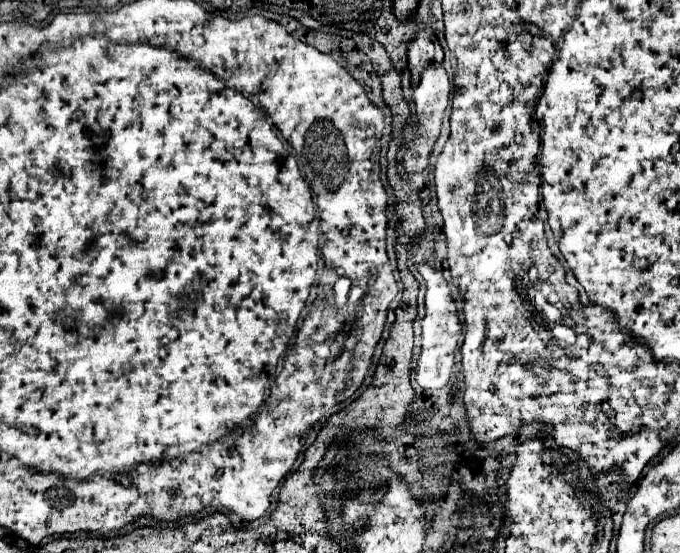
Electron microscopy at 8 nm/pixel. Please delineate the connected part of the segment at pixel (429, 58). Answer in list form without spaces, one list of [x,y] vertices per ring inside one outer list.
[[[430,28],[422,30],[418,34],[418,38],[412,40],[408,46],[408,62],[410,62],[408,70],[412,74],[412,88],[418,86],[420,76],[428,68],[428,64],[442,62],[442,58],[444,58],[444,52],[442,52],[434,32]]]

